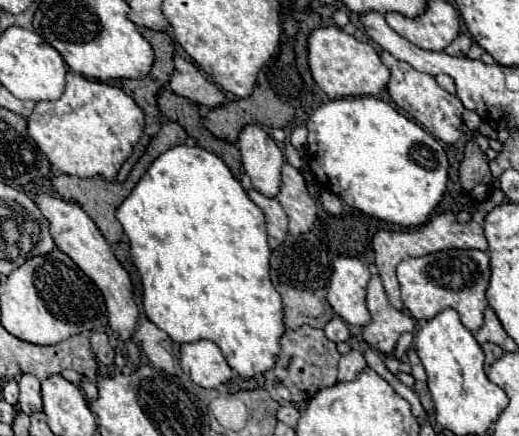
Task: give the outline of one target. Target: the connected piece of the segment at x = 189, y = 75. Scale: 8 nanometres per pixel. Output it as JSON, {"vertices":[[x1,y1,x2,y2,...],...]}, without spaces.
{"vertices":[[175,57,175,71,169,81,169,89,181,97,187,97,193,103,217,107,225,101,225,93,211,83,193,63,183,57]]}

